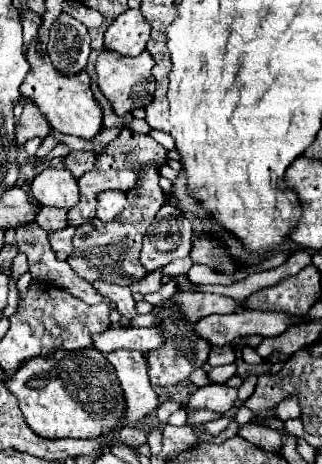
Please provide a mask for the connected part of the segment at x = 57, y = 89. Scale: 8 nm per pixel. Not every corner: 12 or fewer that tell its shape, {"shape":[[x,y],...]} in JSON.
{"shape":[[35,38],[21,98],[51,128],[79,138],[101,130],[89,74],[57,72]]}

